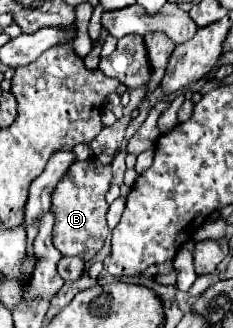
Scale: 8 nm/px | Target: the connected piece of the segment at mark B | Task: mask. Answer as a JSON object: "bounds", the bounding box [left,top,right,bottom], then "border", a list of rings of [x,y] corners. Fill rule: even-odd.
{"bounds":[52,158,112,260],"border":[[[96,158],[74,162],[70,166],[70,172],[62,176],[58,186],[52,192],[52,208],[54,208],[54,234],[52,242],[60,250],[62,256],[78,256],[82,260],[92,260],[98,250],[104,246],[104,240],[108,238],[110,230],[106,224],[106,212],[108,202],[94,202],[94,198],[104,198],[110,188],[112,180],[112,164],[102,164]],[[104,192],[104,194],[102,194]]]}

